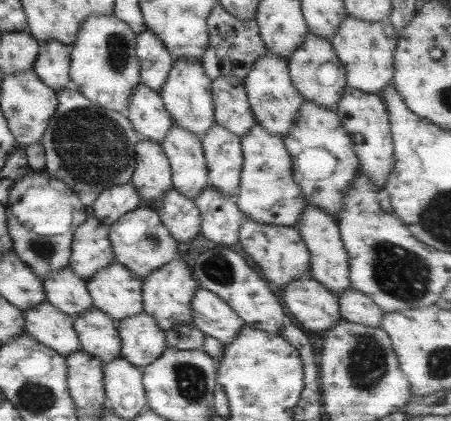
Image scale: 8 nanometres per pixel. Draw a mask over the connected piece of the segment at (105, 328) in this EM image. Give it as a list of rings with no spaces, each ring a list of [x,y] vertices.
[[[95,306],[72,319],[83,352],[105,365],[120,357],[121,338],[117,323]]]

